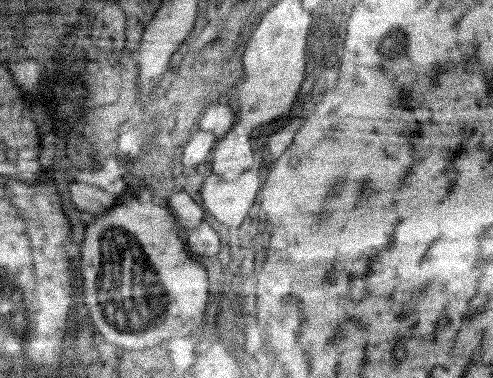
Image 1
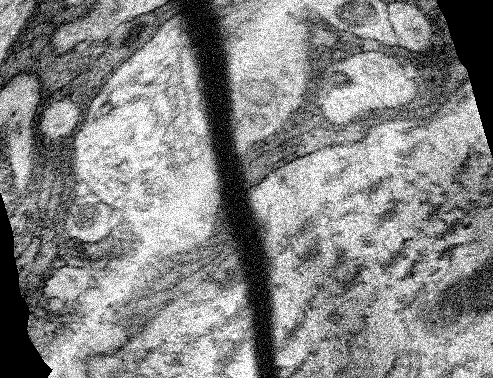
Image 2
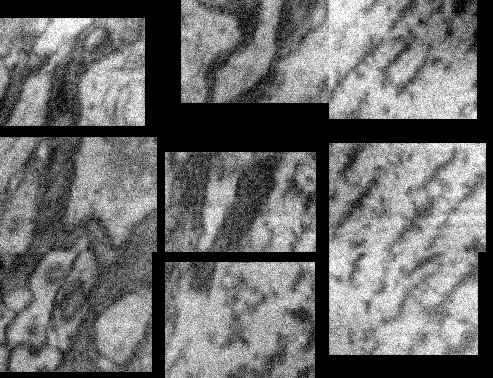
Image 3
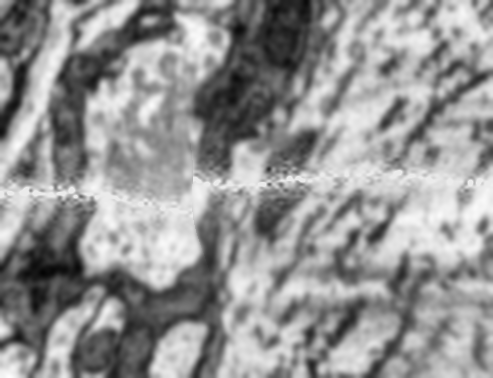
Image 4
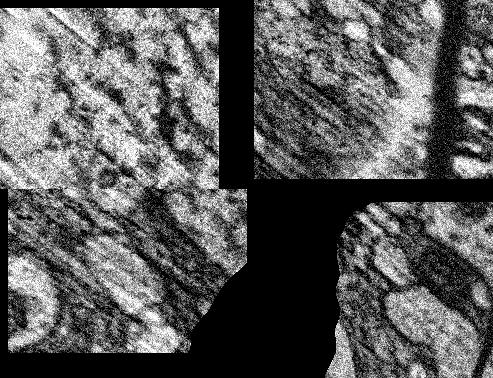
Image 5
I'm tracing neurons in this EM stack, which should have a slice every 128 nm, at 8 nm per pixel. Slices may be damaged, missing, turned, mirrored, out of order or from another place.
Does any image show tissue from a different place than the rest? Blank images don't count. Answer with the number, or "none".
none

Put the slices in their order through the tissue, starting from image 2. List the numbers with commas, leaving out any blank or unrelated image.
2, 4, 3, 5, 1

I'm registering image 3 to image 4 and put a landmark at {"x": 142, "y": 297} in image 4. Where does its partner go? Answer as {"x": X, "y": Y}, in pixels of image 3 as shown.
{"x": 100, "y": 269}

